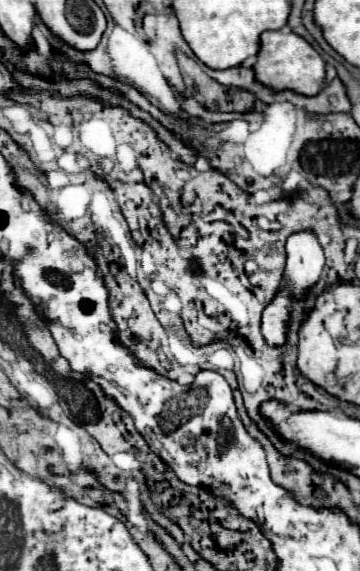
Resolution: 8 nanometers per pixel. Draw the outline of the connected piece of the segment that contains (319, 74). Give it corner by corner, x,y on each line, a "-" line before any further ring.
291,29
265,31
261,35
261,51
257,55
257,63
253,65
257,81
263,85
281,91
291,89
303,95
317,95
317,91
325,85
325,61
323,57
297,33

